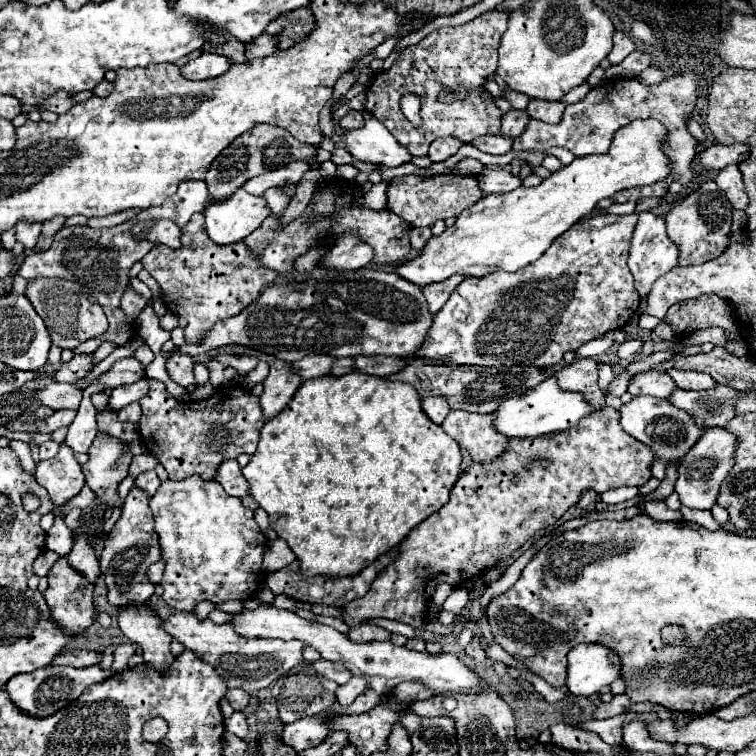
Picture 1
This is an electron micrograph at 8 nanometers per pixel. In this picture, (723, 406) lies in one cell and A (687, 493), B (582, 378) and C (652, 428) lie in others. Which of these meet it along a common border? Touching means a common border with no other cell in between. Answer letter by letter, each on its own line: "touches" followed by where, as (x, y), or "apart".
A: touches (715, 426)
B: apart
C: touches (688, 412)

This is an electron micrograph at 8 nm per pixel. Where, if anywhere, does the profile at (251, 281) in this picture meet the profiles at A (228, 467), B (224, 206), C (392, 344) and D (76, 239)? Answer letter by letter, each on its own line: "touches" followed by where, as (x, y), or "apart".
A: apart
B: touches (211, 239)
C: touches (228, 317)
D: touches (147, 252)

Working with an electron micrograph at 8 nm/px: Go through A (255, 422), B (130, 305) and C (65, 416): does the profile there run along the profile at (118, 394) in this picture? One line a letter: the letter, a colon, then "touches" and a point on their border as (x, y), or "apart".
A: touches (147, 390)
B: apart
C: apart

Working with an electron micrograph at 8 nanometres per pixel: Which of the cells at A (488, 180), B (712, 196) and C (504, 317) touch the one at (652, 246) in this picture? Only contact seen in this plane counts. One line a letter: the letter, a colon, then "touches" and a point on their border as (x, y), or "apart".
A: apart
B: touches (672, 241)
C: touches (628, 254)

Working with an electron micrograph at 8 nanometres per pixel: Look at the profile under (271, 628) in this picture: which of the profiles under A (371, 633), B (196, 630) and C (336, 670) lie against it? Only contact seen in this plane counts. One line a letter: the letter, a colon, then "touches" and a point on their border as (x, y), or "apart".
A: touches (365, 641)
B: touches (264, 637)
C: touches (339, 663)

